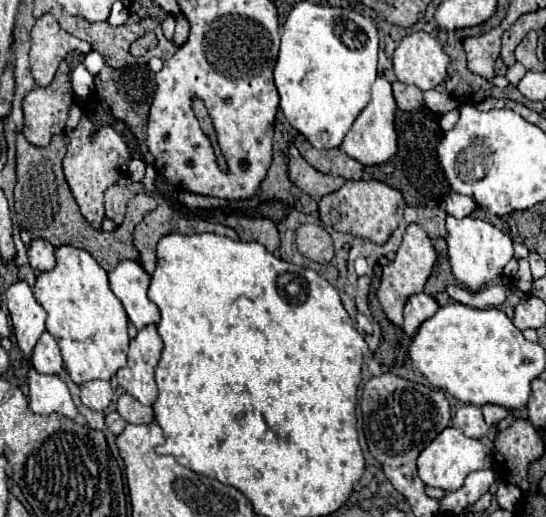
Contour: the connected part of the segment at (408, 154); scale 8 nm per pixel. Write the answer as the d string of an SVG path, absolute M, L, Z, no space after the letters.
M422 106L414 114L398 114L396 126L398 128L398 152L384 164L372 166L372 178L390 184L398 192L402 192L406 204L410 206L428 206L436 208L444 202L444 198L450 194L450 184L440 168L436 146L442 136L440 130L440 116L430 112L426 106Z

